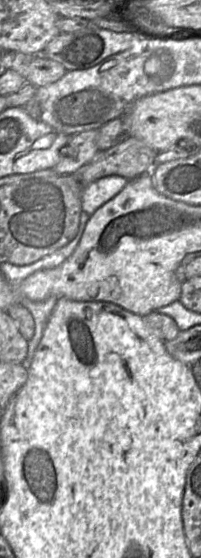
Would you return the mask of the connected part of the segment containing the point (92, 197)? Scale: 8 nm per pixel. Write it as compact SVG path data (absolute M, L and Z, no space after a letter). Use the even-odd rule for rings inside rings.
M119 175L102 177L86 185L82 191L82 211L92 215L106 202L115 197L127 184L128 179Z

